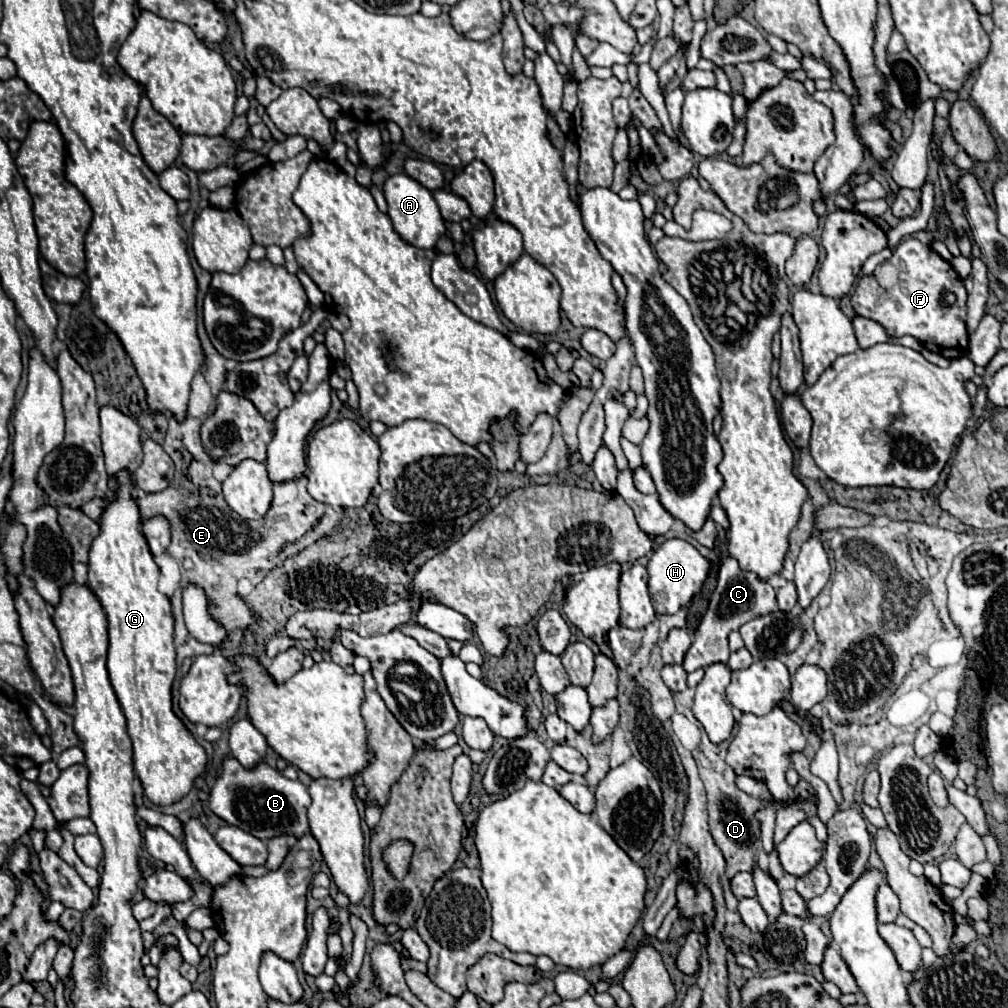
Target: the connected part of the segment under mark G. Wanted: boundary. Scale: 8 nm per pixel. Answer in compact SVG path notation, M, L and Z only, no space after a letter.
M120 472L118 484L114 488L114 500L108 502L100 518L100 534L94 538L88 562L88 586L100 598L104 612L108 616L108 676L120 708L128 718L128 736L134 746L134 772L140 778L146 798L156 806L168 806L182 800L194 786L196 778L206 768L206 752L196 742L196 738L184 728L184 722L172 710L172 682L176 678L176 648L172 640L174 618L170 600L158 592L160 568L148 550L146 538L140 532L140 510L130 496L132 480L128 472Z

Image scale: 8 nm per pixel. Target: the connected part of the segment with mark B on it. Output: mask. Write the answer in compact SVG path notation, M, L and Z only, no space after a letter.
M236 758L224 760L224 770L210 792L210 810L214 814L222 814L222 820L228 824L252 832L252 836L264 842L274 836L304 836L308 832L308 806L310 794L300 780L288 780L268 764L246 770Z

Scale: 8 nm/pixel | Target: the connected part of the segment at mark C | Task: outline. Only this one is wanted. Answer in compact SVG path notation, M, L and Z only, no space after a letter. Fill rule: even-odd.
M726 556L720 566L718 586L710 598L708 610L706 610L700 626L696 628L692 646L688 648L688 652L684 656L684 670L694 672L694 670L706 668L714 662L728 662L728 654L730 654L728 634L732 632L732 628L740 628L748 620L770 614L774 610L774 598L776 598L774 590L768 582L760 580L752 572L742 572L738 562L732 556Z

